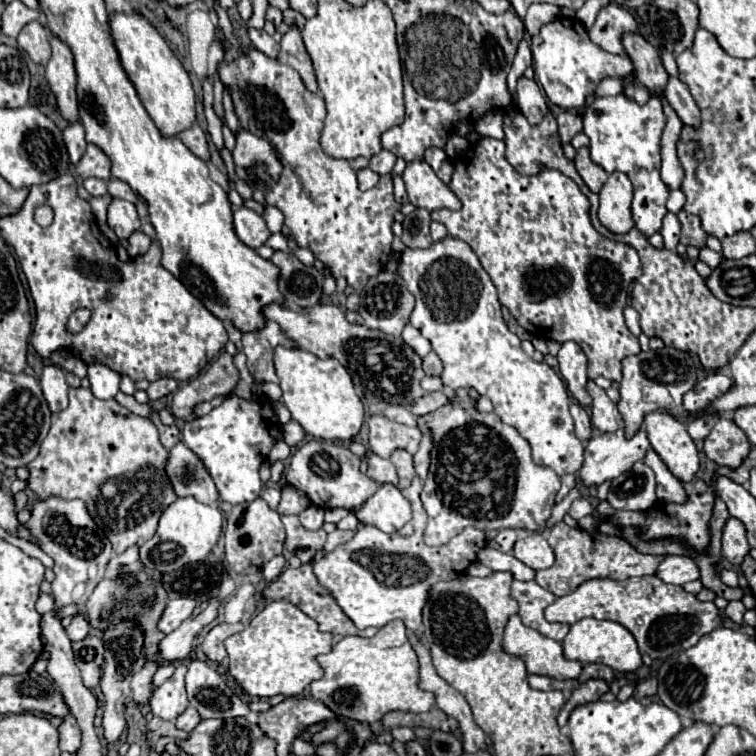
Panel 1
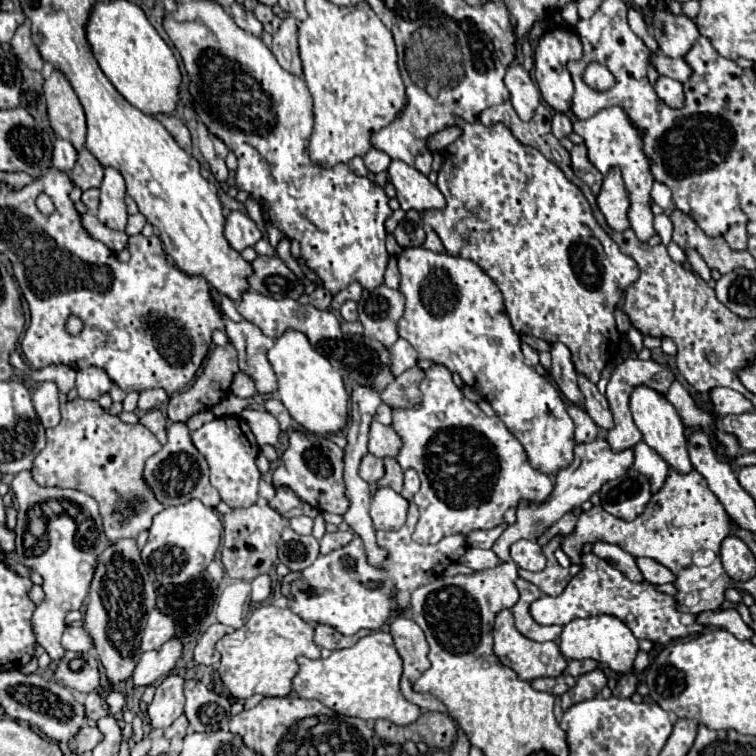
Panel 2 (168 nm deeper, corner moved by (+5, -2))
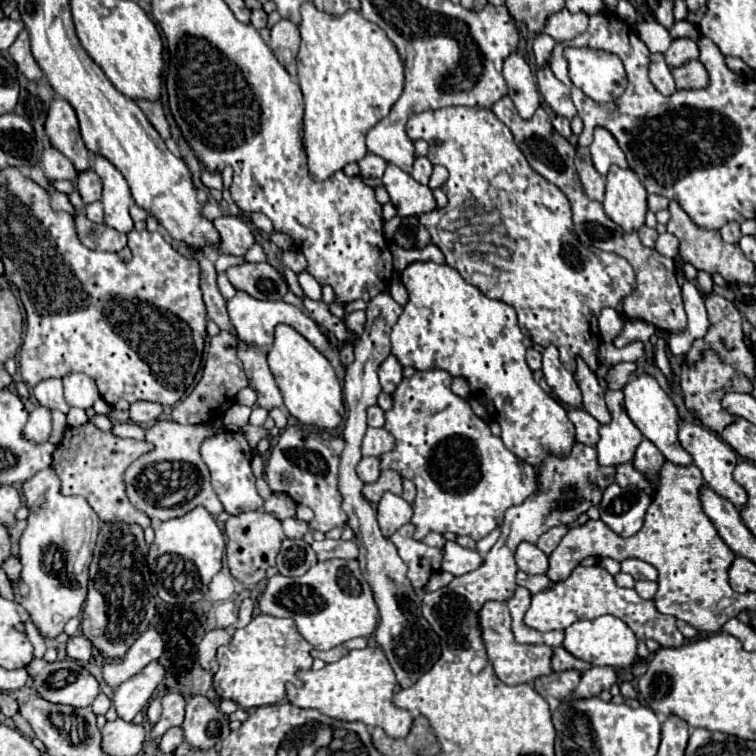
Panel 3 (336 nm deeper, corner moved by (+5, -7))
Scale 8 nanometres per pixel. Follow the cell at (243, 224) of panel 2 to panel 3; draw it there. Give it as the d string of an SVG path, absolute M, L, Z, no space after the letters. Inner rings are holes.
M223 215L223 217L215 219L213 225L219 233L219 243L217 243L219 253L243 257L245 251L255 243L255 237L253 237L249 225L243 223L239 217Z

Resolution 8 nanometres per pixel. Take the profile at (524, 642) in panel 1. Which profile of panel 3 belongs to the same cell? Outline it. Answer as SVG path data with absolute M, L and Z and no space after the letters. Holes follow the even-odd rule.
M487 601L479 611L479 627L481 627L481 639L485 641L485 649L489 655L489 661L497 673L497 677L505 685L519 685L535 681L541 675L551 673L551 655L553 649L547 645L521 645L515 641L511 631L511 615L503 601Z

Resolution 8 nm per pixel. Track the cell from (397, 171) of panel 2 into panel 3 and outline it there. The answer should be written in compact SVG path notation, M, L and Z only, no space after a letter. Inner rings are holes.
M389 163L381 181L399 217L423 215L437 207L431 189L427 185L417 183L409 173L401 171L397 165Z

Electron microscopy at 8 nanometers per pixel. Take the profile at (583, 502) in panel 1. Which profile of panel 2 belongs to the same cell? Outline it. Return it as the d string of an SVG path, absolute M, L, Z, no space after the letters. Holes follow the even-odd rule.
M567 512L561 520L557 520L551 528L549 528L549 532L545 534L545 540L549 540L549 538L553 538L555 534L571 534L573 530L575 530L575 524L577 524L577 514L575 512Z

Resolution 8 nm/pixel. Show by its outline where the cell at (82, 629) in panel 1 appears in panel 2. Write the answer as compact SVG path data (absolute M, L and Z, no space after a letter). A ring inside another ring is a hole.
M67 626L63 634L63 648L73 652L87 652L91 648L91 636L81 626Z

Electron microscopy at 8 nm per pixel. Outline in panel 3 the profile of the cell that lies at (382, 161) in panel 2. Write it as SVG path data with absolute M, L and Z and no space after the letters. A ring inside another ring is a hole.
M367 153L361 161L359 161L359 169L361 169L361 177L369 177L369 179L381 179L385 173L387 161L381 159L379 155Z

